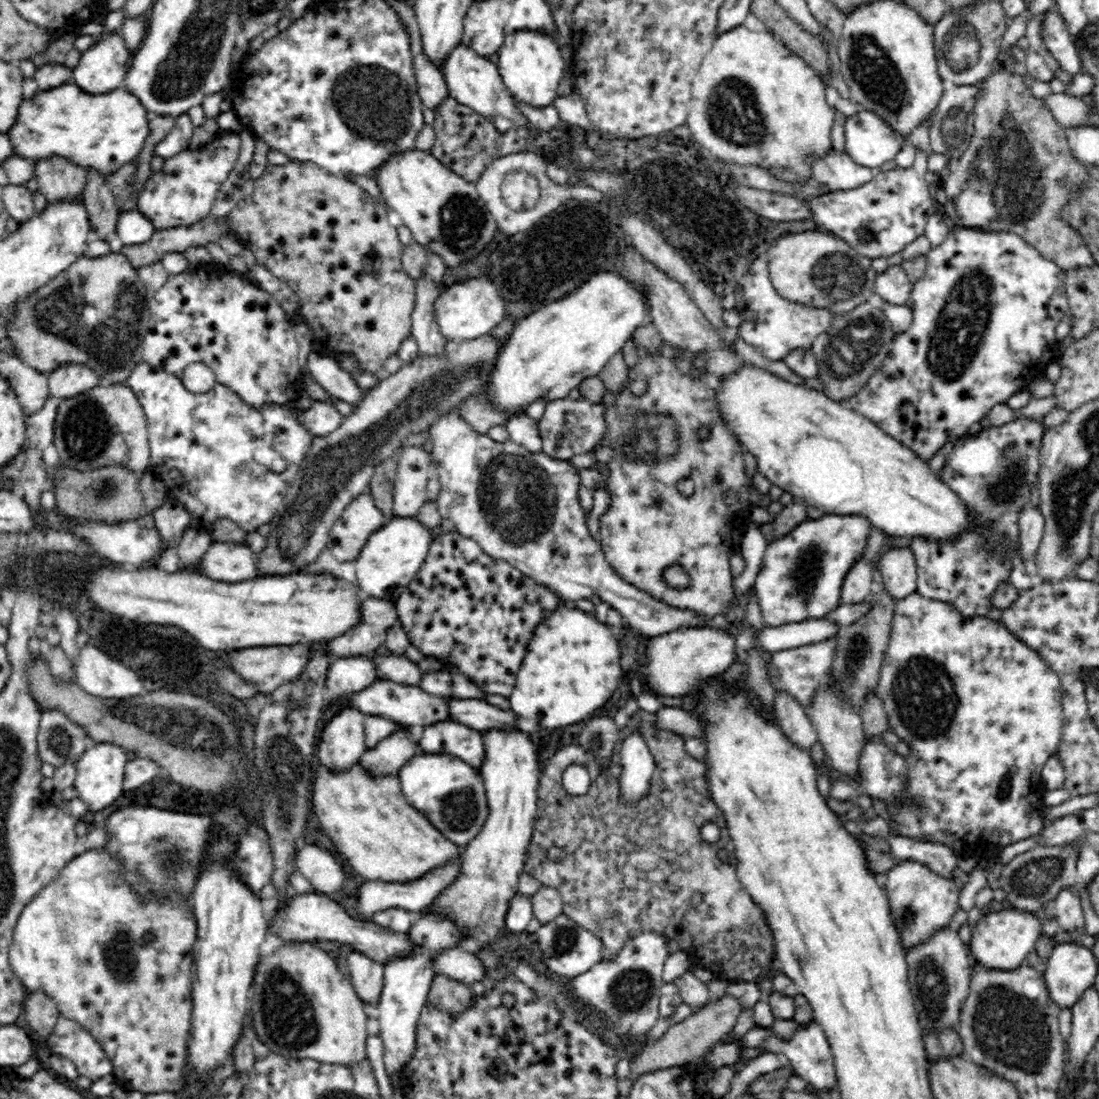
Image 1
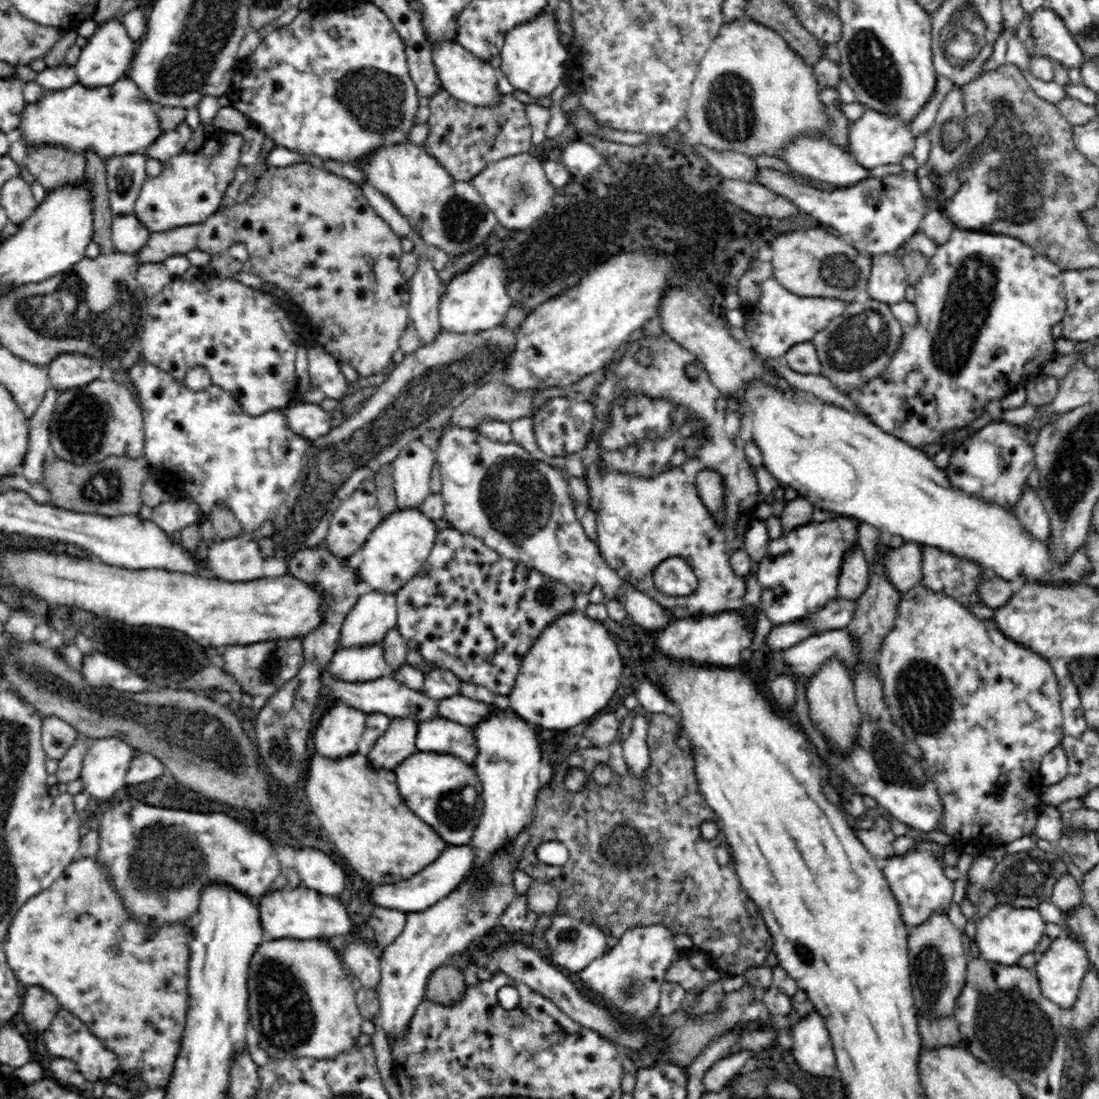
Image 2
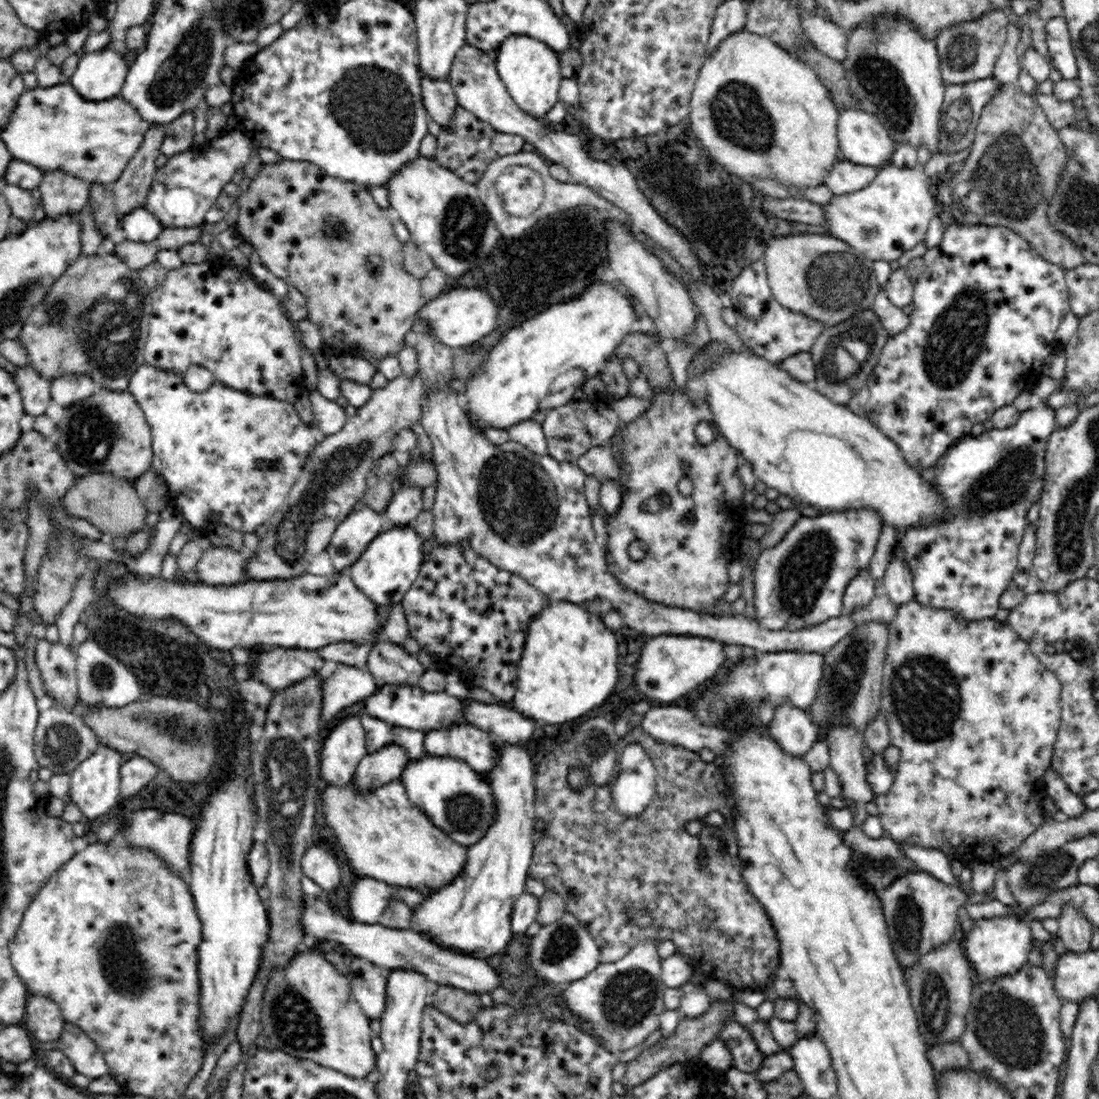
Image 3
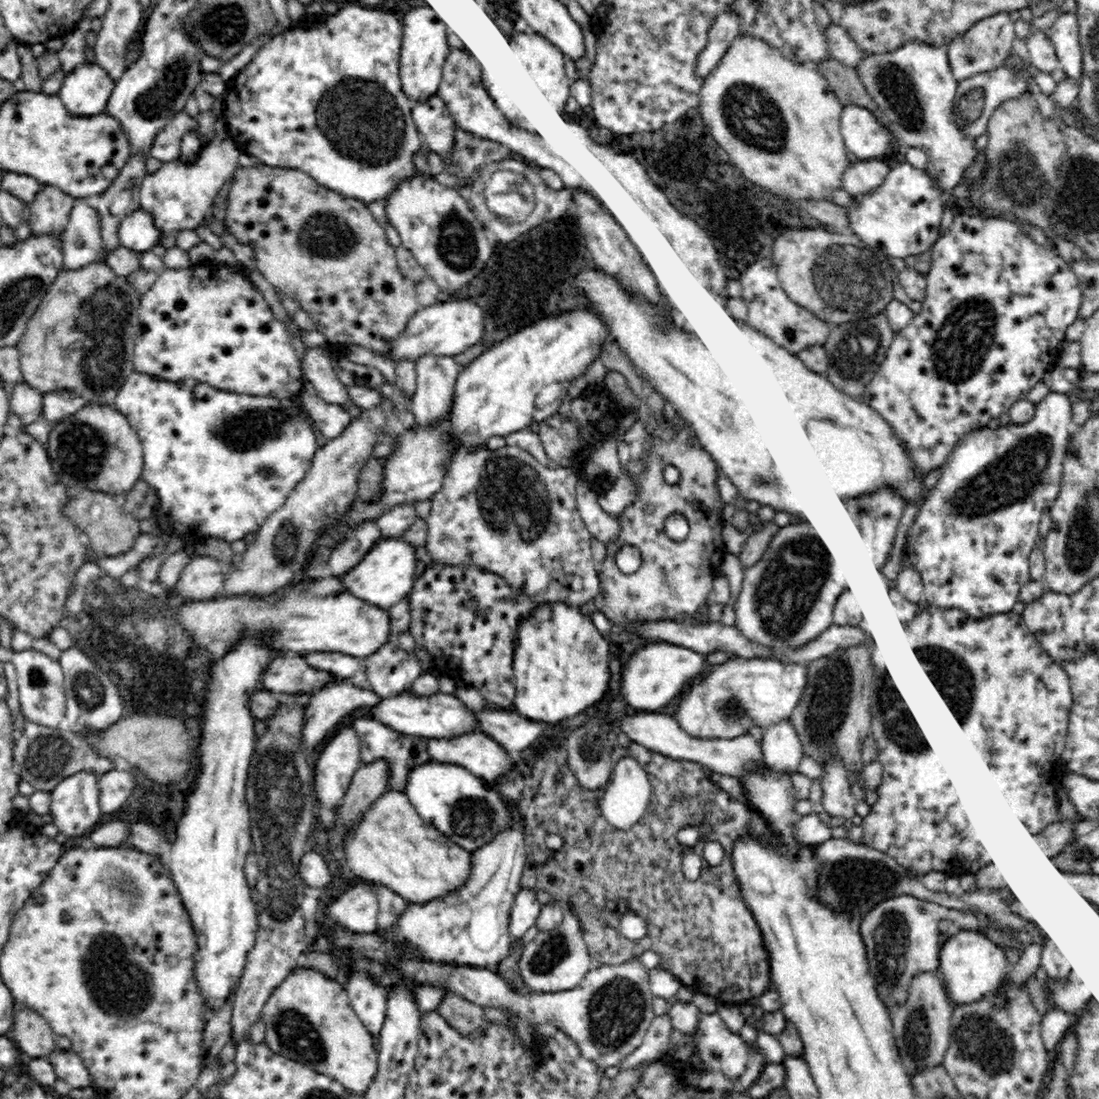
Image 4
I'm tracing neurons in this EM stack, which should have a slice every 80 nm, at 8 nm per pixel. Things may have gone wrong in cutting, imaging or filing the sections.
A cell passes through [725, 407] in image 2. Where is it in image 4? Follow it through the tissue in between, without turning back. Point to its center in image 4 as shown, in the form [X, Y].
[675, 579]

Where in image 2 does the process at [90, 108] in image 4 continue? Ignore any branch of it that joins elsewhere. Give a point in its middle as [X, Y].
[109, 54]

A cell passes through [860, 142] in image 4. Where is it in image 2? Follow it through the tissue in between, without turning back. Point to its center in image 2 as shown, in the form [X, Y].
[876, 139]

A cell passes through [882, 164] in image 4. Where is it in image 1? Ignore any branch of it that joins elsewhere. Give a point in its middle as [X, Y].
[837, 171]

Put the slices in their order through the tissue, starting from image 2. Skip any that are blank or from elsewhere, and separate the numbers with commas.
2, 1, 3, 4

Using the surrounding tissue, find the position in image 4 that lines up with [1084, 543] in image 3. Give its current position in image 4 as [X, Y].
[1096, 535]

